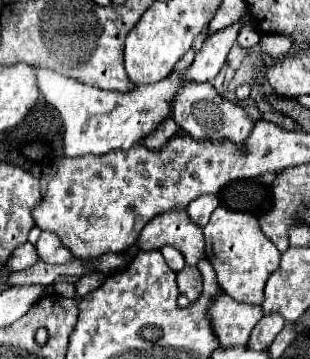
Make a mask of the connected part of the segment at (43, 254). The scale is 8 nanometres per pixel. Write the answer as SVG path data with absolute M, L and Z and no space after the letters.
M44 230L40 234L40 240L36 242L36 250L42 262L48 262L48 264L66 264L74 260L72 254L68 254L68 248L64 248L60 238L56 238L56 234L52 234L50 230Z

